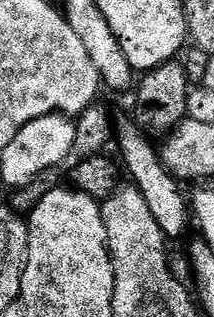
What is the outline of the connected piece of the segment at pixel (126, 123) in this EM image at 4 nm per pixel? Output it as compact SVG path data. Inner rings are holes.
M117 116L114 121L114 139L127 176L129 173L133 186L136 186L142 193L150 213L154 216L154 221L158 222L158 227L162 229L165 238L172 239L172 237L182 236L188 227L188 219L190 223L188 201L186 197L184 199L178 187L180 186L179 180L166 170L157 148L154 145L152 147L149 136L137 126L131 116L129 118Z

